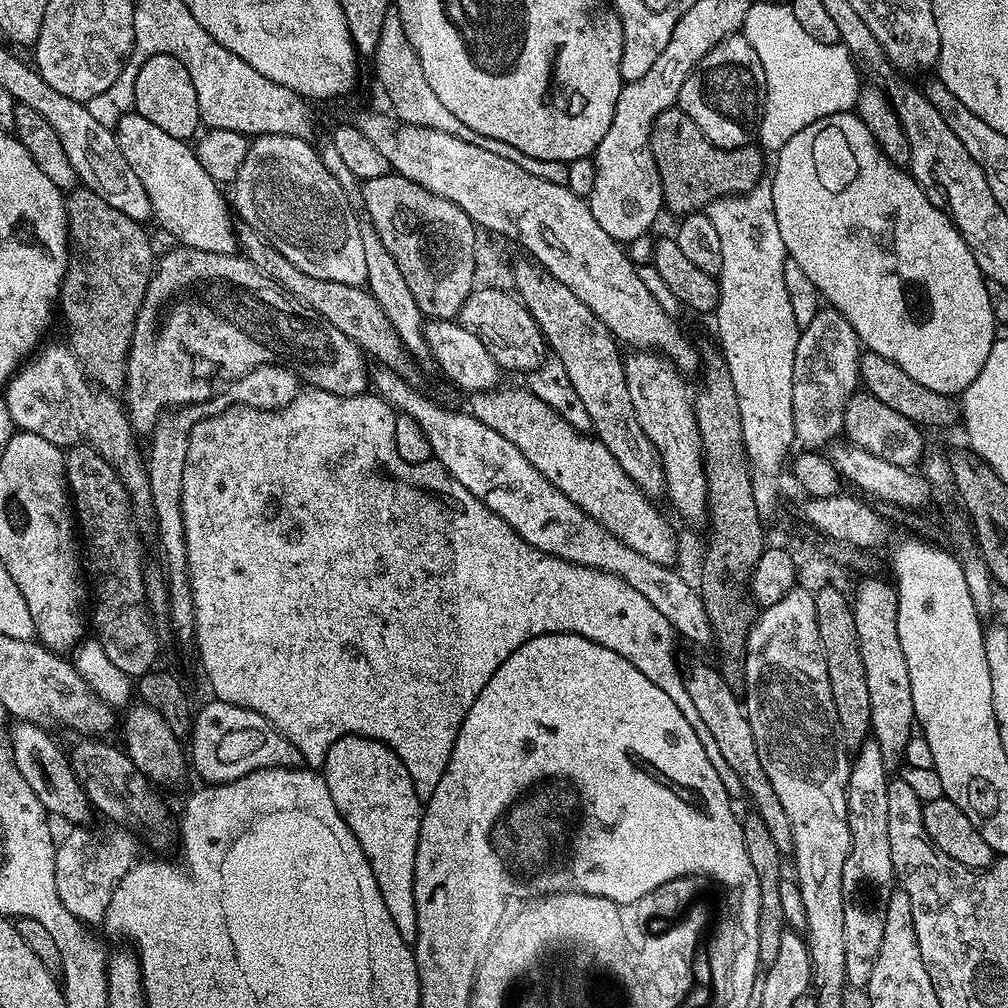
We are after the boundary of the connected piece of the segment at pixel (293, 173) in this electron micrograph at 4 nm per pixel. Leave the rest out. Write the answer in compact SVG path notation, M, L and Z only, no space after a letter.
M266 134L255 137L248 145L246 162L238 170L230 185L230 204L239 219L258 230L283 256L290 258L302 274L314 274L314 278L326 278L330 282L346 282L346 286L367 285L366 257L362 250L361 221L352 213L353 201L320 158L319 151L311 148L308 140L297 136Z

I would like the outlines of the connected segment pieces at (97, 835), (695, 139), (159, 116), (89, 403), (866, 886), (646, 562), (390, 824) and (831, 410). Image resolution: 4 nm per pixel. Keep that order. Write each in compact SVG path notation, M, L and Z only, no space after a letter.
M76 826L61 839L56 846L56 861L54 862L54 882L58 886L58 898L74 918L84 924L95 926L105 915L109 915L114 890L126 878L126 874L138 863L136 856L140 852L140 844L133 833L123 826L108 826L105 832L95 832L92 826Z
M678 106L667 108L662 110L662 114L658 114L652 127L652 153L662 182L664 208L667 211L677 212L677 217L680 218L687 216L690 212L707 209L708 205L724 196L741 196L743 192L749 192L752 187L765 179L766 156L755 143L741 148L720 148L705 138L702 130L698 130L698 126L694 126L694 122Z
M170 54L146 56L139 62L140 69L132 80L131 107L139 116L146 118L146 122L154 122L154 126L170 134L170 138L191 141L197 135L196 128L201 127L201 122L198 94L194 94L194 82L190 82L186 66L182 66L182 62L178 62L178 58Z
M67 343L47 344L16 369L3 389L2 399L10 410L13 425L22 432L42 434L46 442L61 446L81 442L92 445L120 477L135 515L147 517L152 507L148 466L142 448L136 445L138 436L132 431L123 403L113 393L101 390L89 380Z
M874 738L855 749L848 769L848 825L850 854L842 866L842 914L846 918L847 987L867 989L874 971L882 934L886 930L886 910L897 883L894 862L890 858L889 769L884 766L882 750Z
M376 366L370 372L370 384L375 395L381 396L399 415L414 418L418 426L422 426L422 434L426 434L426 442L430 442L433 457L455 480L462 482L478 502L482 502L498 518L510 525L531 548L545 552L551 556L562 558L571 564L581 564L584 568L597 568L603 572L622 578L677 633L680 632L692 644L713 643L712 623L706 612L699 591L692 588L675 572L675 567L650 562L650 558L642 558L630 546L626 546L614 534L610 534L590 514L586 514L562 490L558 490L541 472L514 446L514 442L506 442L498 430L490 430L471 411L454 412L435 404L423 396L418 389L393 368Z
M343 736L338 738L338 742L334 742L334 746L330 746L322 765L322 775L326 786L330 790L330 798L334 798L334 806L342 814L346 826L350 826L354 838L358 838L358 846L362 846L362 850L370 862L370 870L374 870L378 890L382 890L382 902L386 902L386 910L390 910L390 918L394 918L394 926L398 926L398 934L402 934L402 938L409 946L415 945L416 935L418 934L418 914L414 906L414 858L416 857L418 838L420 837L422 801L414 790L414 782L410 782L410 770L406 770L406 766L402 766L402 758L398 758L398 754L394 754L394 750L390 750L390 746L386 746L381 740L372 740L369 736Z
M821 307L814 322L800 329L798 350L794 350L794 430L805 449L827 449L843 433L844 411L860 380L861 351L854 326L837 308Z

